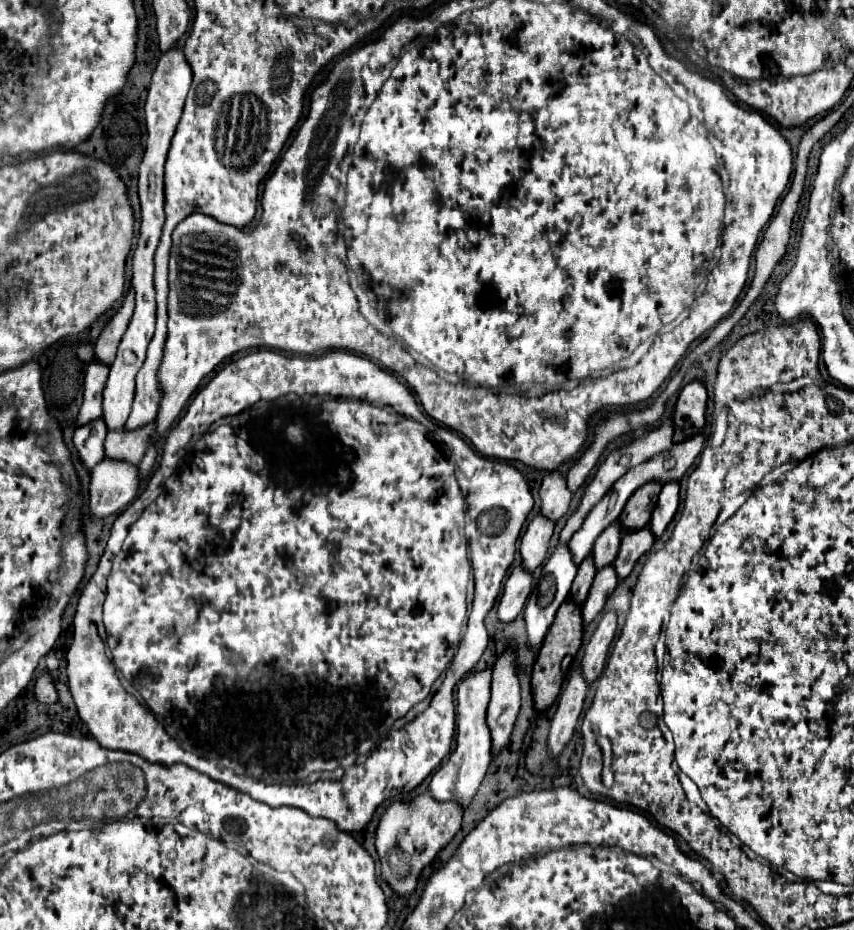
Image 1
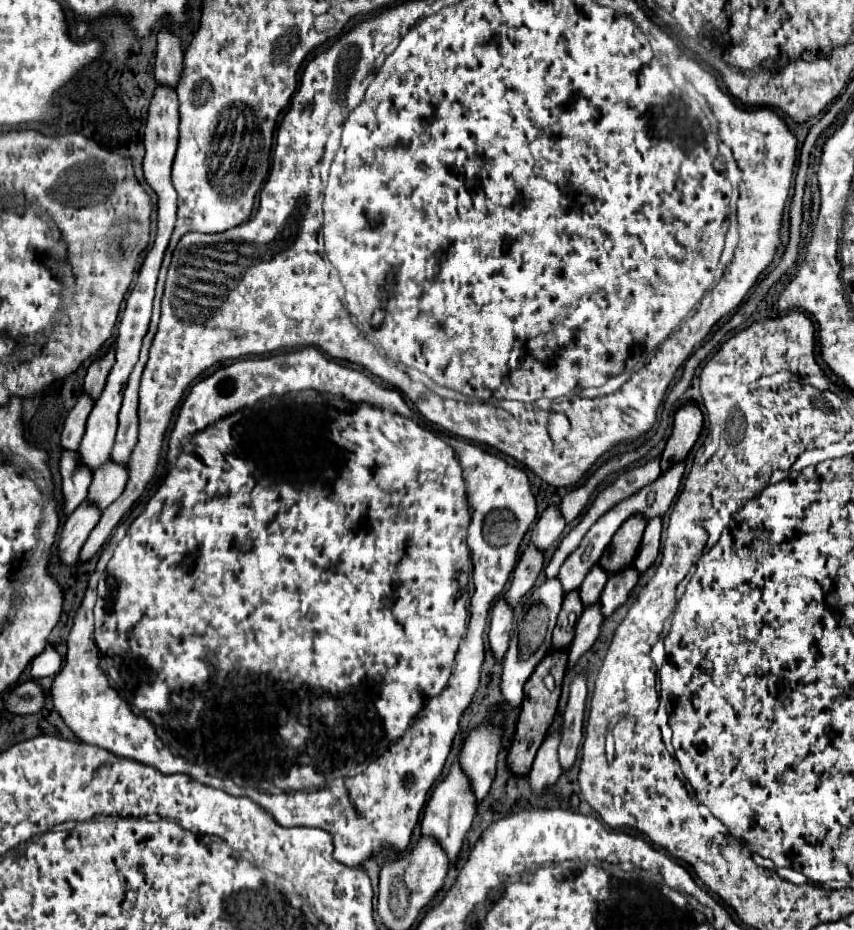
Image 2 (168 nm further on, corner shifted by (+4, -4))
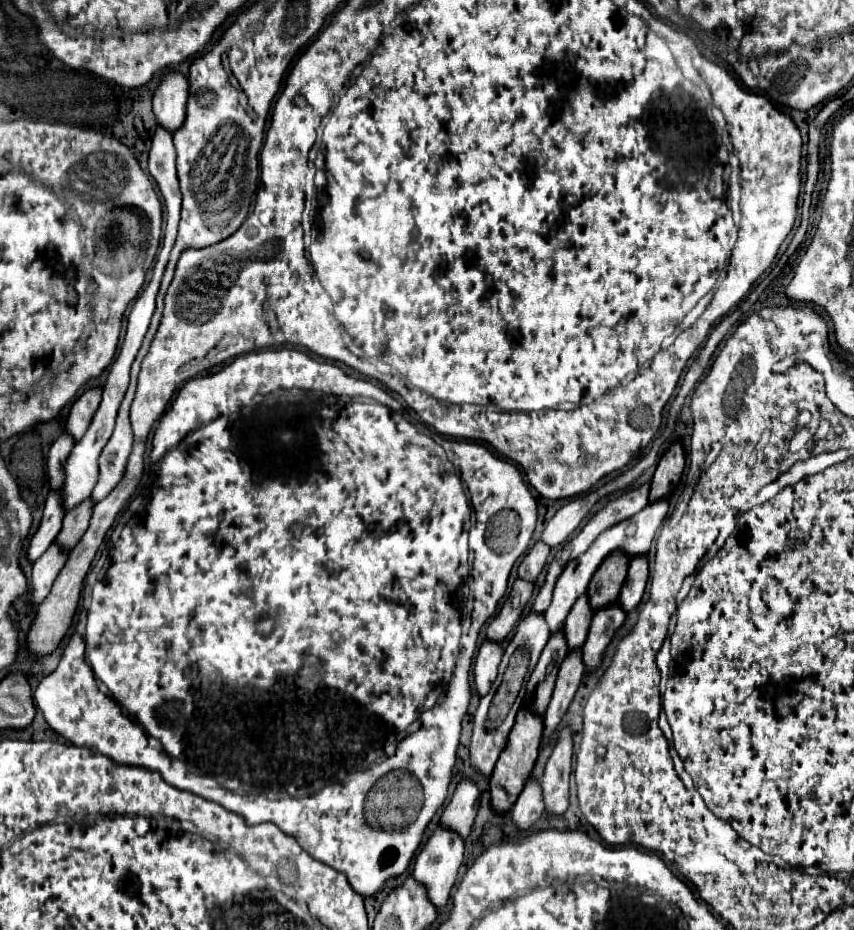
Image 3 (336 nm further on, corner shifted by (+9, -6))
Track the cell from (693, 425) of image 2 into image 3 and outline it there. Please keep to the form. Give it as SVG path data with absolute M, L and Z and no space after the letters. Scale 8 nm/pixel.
M676 440L670 444L670 448L664 452L664 456L656 466L656 472L650 484L650 502L672 494L672 490L676 488L682 476L684 464L686 464L684 446L682 446L682 440Z

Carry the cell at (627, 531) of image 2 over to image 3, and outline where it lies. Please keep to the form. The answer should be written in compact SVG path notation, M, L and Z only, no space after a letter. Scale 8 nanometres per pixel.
M614 552L602 562L602 566L598 566L598 570L594 572L594 578L590 580L590 586L588 586L590 604L594 610L604 608L604 606L612 604L614 600L618 600L620 588L628 574L628 562L630 560L626 554Z

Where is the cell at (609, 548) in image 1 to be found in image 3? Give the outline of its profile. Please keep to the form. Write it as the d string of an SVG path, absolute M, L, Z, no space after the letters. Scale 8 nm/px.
M582 594L582 598L578 598L578 602L572 606L572 610L566 618L564 632L566 632L566 640L568 640L568 650L584 644L590 622L592 622L590 598L588 598L588 594Z

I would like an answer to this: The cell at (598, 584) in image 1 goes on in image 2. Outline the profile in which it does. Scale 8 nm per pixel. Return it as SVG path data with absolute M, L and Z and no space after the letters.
M593 604L593 606L585 608L585 612L581 614L581 618L577 622L577 628L575 628L575 640L569 646L567 668L573 668L581 660L581 656L595 644L595 640L599 636L601 622L603 622L603 616L601 616L601 610L599 610L599 604Z

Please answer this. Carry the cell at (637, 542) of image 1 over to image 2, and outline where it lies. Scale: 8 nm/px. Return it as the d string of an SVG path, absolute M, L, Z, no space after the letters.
M625 568L625 572L619 572L609 578L609 582L603 588L601 594L601 614L603 618L609 618L619 606L623 606L631 594L631 590L637 584L637 572L635 568Z

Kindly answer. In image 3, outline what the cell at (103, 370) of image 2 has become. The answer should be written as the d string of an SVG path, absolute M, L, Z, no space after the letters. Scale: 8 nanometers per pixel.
M90 388L86 390L74 404L70 410L70 416L66 420L66 430L74 436L74 440L82 438L82 434L86 432L86 426L90 424L90 418L94 416L94 412L100 406L100 398L102 398L102 388Z

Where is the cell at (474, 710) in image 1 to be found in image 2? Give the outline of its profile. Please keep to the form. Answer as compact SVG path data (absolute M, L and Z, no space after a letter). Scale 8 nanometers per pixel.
M455 762L447 774L447 778L443 782L439 782L433 790L431 800L427 802L425 814L423 814L423 822L421 822L421 834L425 834L427 838L435 838L439 842L439 846L445 850L447 858L449 858L449 866L455 866L461 846L463 846L463 838L471 828L473 816L477 812L475 806L475 796L471 792L469 780L463 774L463 770L459 768L459 762Z

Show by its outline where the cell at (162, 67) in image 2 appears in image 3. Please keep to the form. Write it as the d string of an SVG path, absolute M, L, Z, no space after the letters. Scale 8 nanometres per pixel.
M176 70L164 74L158 88L154 90L154 114L158 124L174 132L184 122L186 100L188 100L186 76Z

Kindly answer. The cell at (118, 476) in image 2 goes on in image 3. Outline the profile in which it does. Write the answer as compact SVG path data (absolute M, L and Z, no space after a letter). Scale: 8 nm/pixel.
M86 498L64 516L64 526L56 536L56 542L60 542L60 546L64 546L66 550L72 550L76 546L76 542L82 538L82 534L90 524L92 508L94 508L92 498Z

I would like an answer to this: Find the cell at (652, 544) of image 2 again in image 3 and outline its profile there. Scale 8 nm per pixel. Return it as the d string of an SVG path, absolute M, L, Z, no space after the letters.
M640 554L640 556L634 556L630 560L628 578L626 578L622 592L620 592L620 598L618 598L626 612L630 612L632 608L638 606L638 602L642 600L646 582L648 582L648 556Z

